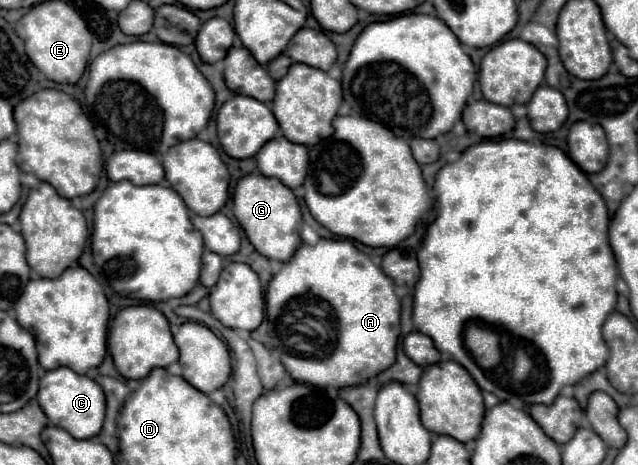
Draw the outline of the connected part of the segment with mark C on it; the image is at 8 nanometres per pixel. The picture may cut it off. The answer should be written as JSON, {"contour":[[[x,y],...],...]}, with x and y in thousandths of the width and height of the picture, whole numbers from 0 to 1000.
{"contour":[[[86,791],[77,796],[64,817],[61,817],[61,847],[58,865],[74,890],[74,899],[105,925],[114,942],[146,942],[158,929],[161,920],[161,899],[165,899],[165,856],[158,830],[127,804],[118,804],[108,791]]]}

